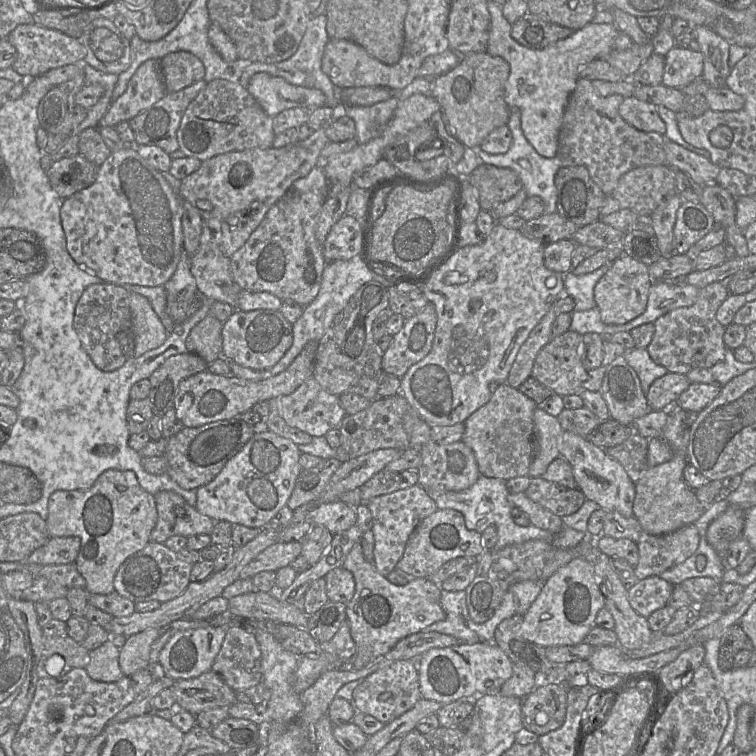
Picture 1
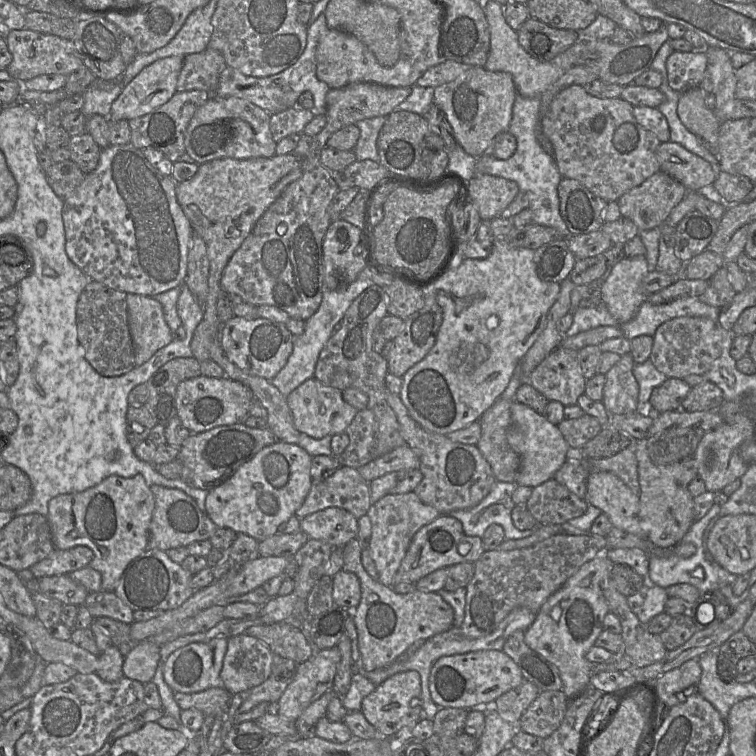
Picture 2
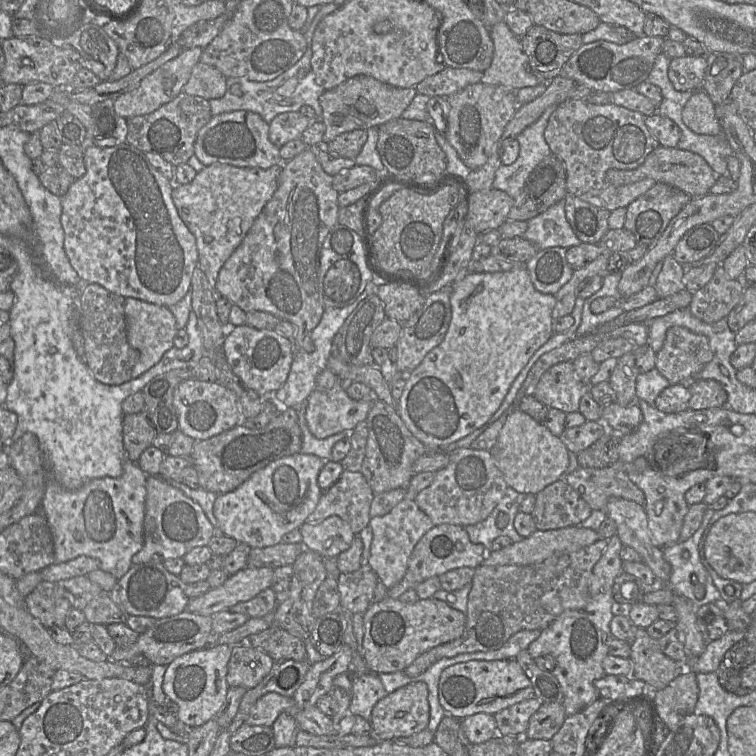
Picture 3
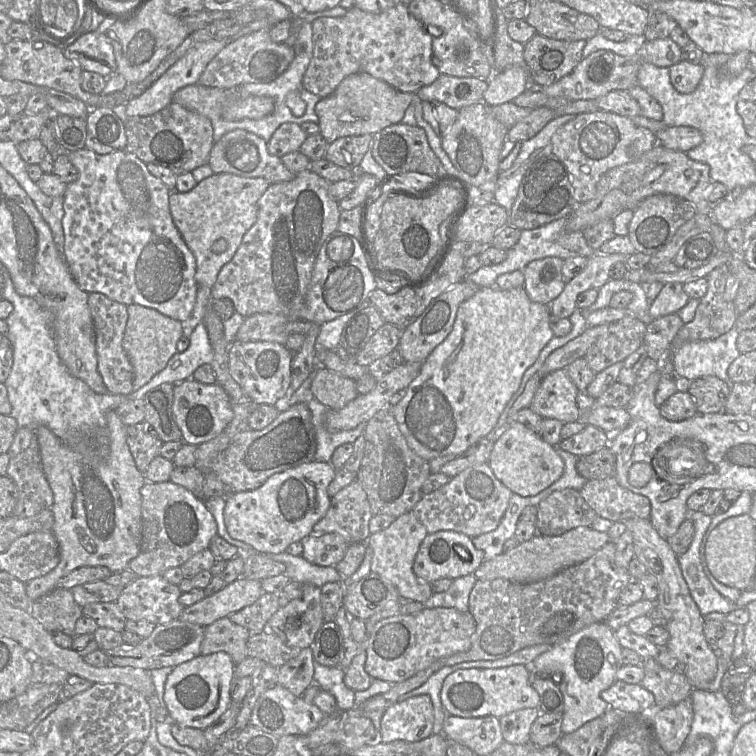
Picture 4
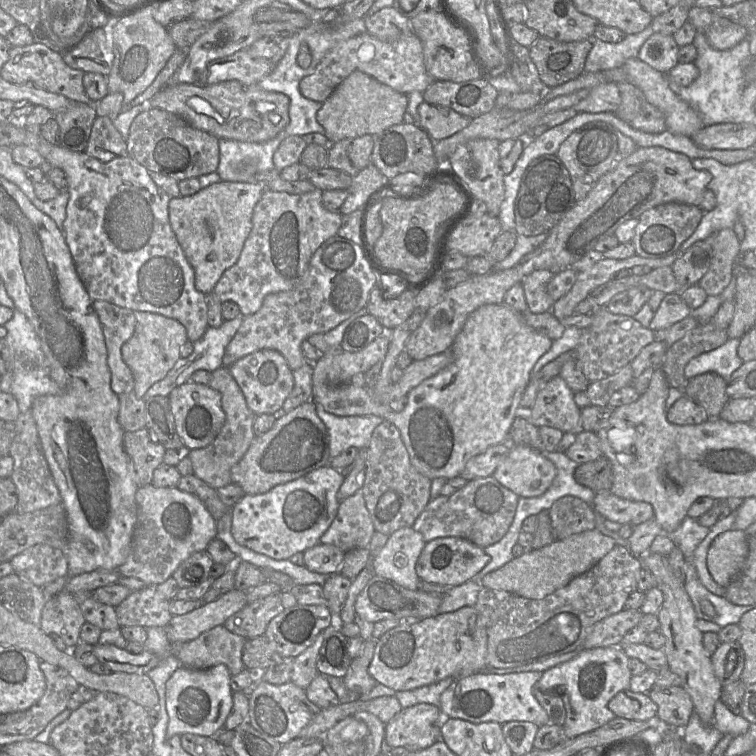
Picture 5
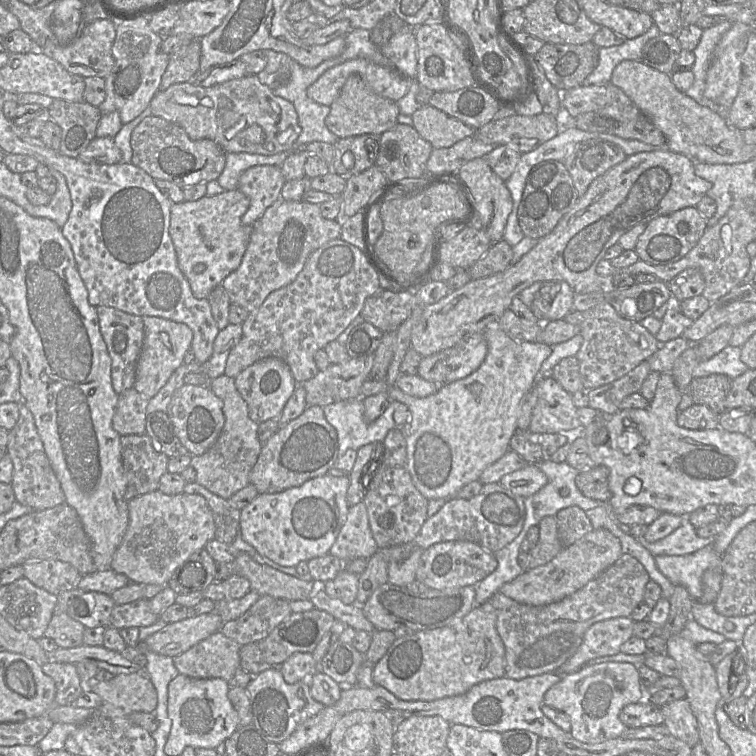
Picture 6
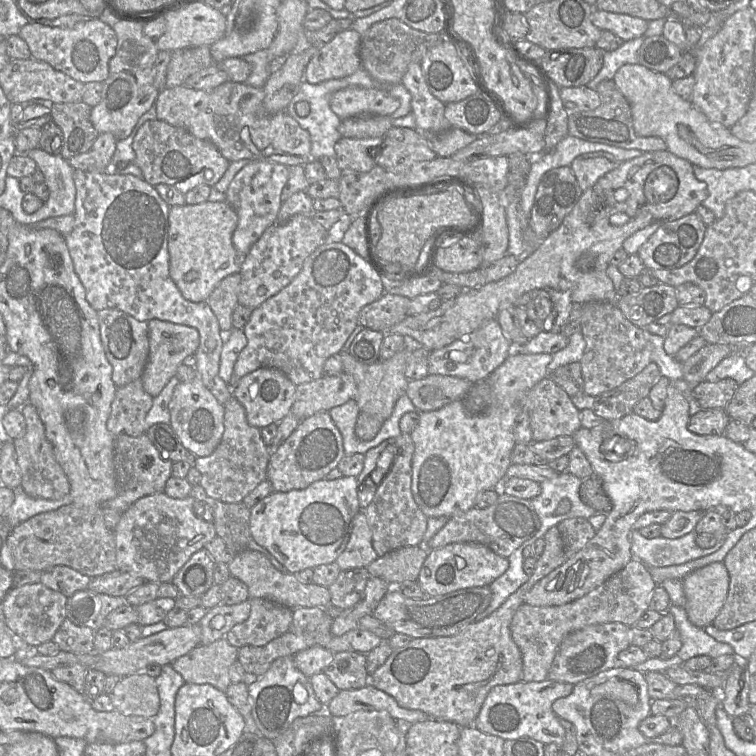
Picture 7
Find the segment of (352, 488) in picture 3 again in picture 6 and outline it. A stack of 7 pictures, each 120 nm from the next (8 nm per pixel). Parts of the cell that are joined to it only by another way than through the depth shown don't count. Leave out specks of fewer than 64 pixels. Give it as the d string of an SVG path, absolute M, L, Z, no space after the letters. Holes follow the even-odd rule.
M364 502L350 506L347 519L329 553L345 562L355 558L368 559L378 550Z

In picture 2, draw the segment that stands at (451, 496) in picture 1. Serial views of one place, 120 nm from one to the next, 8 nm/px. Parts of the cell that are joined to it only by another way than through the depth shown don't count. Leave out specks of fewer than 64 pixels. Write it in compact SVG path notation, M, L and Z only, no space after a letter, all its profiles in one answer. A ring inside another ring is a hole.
M496 481L489 494L475 507L455 510L449 515L457 518L467 536L482 539L486 529L492 524L500 525L504 530L505 540L522 539L532 535L535 528L517 529L512 520L512 510L516 506L512 494L518 485L513 482Z

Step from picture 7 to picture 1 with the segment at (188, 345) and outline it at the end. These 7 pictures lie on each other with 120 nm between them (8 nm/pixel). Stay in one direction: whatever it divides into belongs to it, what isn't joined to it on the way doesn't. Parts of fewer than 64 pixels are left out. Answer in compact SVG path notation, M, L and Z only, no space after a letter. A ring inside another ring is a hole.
M130 293L129 307L134 336L134 356L139 357L161 346L168 333L149 300L137 293Z

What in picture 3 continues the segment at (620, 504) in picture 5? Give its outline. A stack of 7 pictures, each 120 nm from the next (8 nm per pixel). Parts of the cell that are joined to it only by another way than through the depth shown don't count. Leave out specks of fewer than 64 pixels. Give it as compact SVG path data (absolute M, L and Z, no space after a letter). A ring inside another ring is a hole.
M618 460L606 468L582 468L565 476L565 481L592 510L604 511L611 498L622 498L644 506L645 495L627 476Z

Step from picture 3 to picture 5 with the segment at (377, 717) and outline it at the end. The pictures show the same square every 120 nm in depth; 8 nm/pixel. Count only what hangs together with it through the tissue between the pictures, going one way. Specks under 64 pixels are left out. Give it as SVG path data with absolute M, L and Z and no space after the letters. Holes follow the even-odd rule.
M428 703L403 708L386 723L385 741L391 747L420 751L442 740L440 709Z

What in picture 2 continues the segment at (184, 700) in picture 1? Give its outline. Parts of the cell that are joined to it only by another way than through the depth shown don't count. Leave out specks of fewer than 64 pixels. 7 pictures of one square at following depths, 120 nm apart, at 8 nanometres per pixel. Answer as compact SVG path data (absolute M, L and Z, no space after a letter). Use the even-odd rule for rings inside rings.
M223 686L196 693L174 692L174 699L181 710L197 709L205 716L226 714L231 696Z

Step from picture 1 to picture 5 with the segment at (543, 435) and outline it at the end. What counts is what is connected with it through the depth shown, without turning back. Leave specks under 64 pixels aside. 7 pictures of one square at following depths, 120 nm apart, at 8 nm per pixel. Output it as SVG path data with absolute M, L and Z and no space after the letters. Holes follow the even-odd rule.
M513 445L493 477L519 497L531 498L546 492L556 474L556 466L541 452Z

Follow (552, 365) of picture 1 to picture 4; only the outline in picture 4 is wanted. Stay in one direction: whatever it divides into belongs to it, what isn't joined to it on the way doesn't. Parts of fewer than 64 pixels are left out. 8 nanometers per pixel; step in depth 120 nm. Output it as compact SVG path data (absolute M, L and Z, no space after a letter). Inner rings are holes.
M566 368L545 375L537 388L530 408L542 418L552 418L562 423L582 419L577 405L578 388L570 379Z

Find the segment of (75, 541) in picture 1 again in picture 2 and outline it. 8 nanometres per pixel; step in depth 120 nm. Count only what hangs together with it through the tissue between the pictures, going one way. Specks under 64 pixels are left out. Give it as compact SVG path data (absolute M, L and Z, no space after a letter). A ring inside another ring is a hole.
M75 546L66 550L55 548L48 557L37 562L29 569L35 578L67 575L88 567L92 559L93 552L87 546Z

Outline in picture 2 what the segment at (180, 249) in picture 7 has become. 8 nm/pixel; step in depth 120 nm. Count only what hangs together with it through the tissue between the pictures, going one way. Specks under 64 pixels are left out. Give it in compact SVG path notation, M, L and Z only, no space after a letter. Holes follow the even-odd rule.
M293 153L275 154L268 158L220 158L200 164L192 178L176 185L177 201L193 231L204 240L209 260L208 293L204 315L195 328L190 343L192 357L197 361L210 359L210 346L214 339L220 338L221 323L216 305L218 299L225 295L220 287L225 266L266 209L301 175L300 162Z

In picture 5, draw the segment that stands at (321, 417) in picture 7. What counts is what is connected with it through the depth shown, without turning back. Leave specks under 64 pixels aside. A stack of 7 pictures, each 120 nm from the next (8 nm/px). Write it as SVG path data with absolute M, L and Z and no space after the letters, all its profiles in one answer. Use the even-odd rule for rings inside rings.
M313 400L299 405L298 407L296 407L295 409L291 410L288 413L284 414L280 412L278 416L279 417L275 420L273 426L267 432L265 432L262 435L255 436L255 438L253 439L251 445L249 446L248 450L246 451L242 459L231 469L232 483L239 485L246 494L266 493L277 485L285 484L287 482L296 480L302 476L305 476L311 471L330 465L331 458L329 454L329 437L328 437L327 429L316 413L315 403L313 402Z

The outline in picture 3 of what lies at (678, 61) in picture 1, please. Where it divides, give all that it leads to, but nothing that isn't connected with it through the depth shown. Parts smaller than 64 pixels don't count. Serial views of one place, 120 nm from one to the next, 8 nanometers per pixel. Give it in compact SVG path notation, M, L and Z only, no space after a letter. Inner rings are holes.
M706 55L673 58L669 64L668 77L677 91L695 91L702 86L706 66Z

